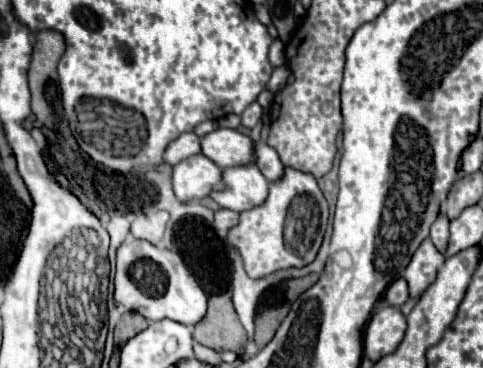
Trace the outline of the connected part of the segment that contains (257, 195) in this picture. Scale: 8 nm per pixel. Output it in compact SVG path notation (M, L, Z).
M242 165L224 169L226 189L220 193L212 193L210 197L226 209L246 211L258 207L266 201L270 181L260 173L256 165Z

